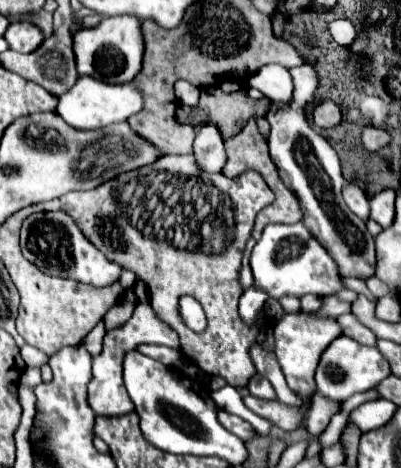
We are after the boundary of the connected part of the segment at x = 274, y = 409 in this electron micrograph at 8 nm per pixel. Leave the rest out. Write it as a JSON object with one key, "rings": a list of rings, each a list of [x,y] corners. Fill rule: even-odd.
{"rings":[[[246,396],[244,398],[244,404],[258,416],[270,420],[272,424],[280,426],[282,430],[290,432],[294,428],[300,426],[302,418],[304,418],[304,412],[306,412],[306,406],[304,408],[290,408],[290,406],[284,406],[280,402],[268,402],[268,400],[258,400],[254,396]]]}

